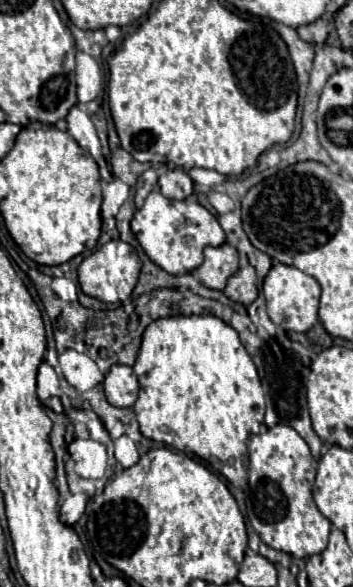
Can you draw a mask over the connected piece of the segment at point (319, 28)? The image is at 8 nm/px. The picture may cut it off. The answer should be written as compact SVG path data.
M321 17L309 25L301 25L297 29L299 37L303 41L309 41L309 43L315 43L315 45L321 45L323 41L327 41L327 35L329 35L329 23L331 19L329 17Z

